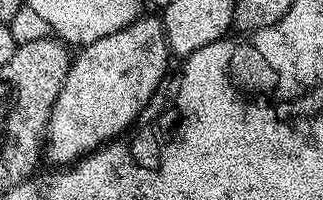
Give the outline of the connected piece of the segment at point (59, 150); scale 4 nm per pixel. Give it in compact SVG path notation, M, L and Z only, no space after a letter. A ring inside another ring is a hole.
M159 17L135 18L126 28L110 32L110 36L102 36L102 40L94 40L83 47L73 57L72 66L62 84L62 92L58 92L58 100L54 100L54 108L48 121L46 145L42 150L43 157L47 161L49 158L53 167L67 168L80 161L85 154L119 138L135 123L136 117L142 113L165 81L169 73L168 58L170 59L168 41L164 35L163 21Z

